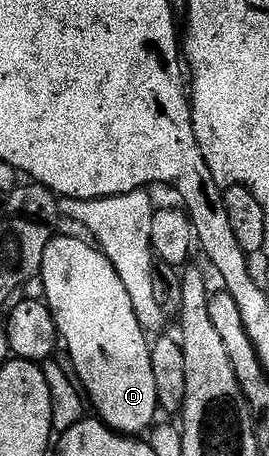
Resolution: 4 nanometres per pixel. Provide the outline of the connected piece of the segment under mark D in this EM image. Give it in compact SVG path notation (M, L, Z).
M52 236L45 247L41 270L45 304L51 309L62 344L73 359L82 392L99 412L98 420L116 433L143 435L156 424L155 413L160 412L150 362L152 346L113 263L102 249L87 241Z

